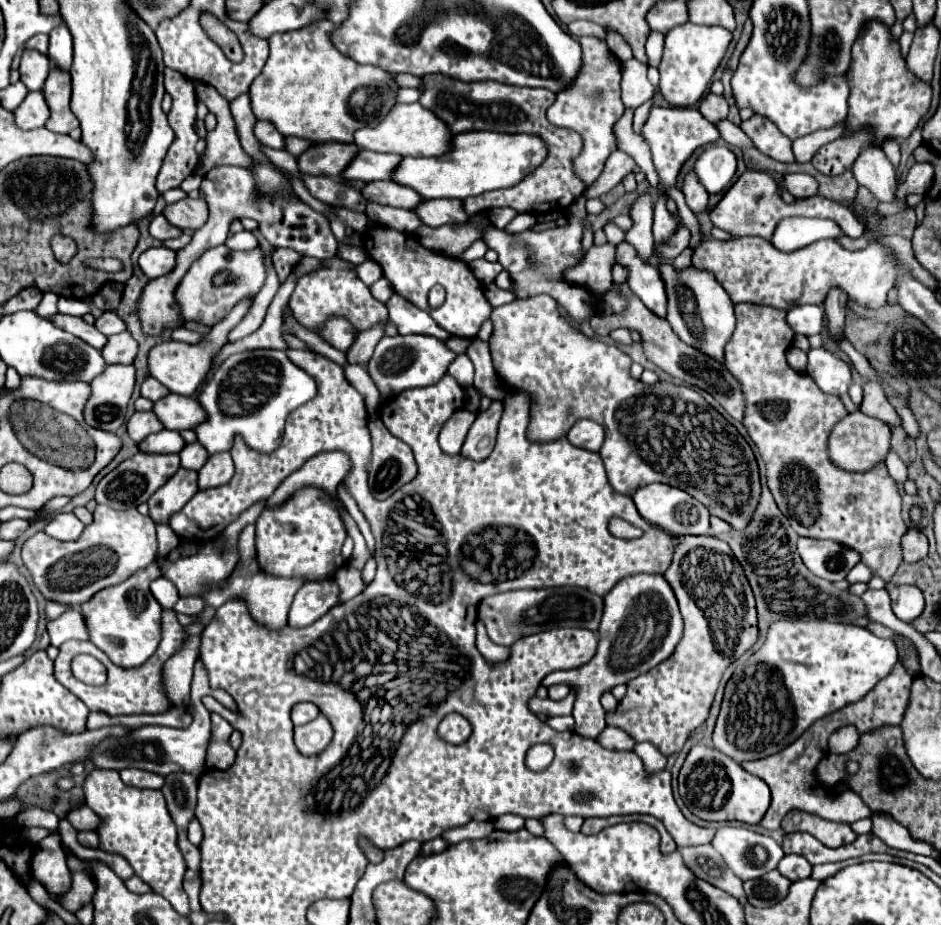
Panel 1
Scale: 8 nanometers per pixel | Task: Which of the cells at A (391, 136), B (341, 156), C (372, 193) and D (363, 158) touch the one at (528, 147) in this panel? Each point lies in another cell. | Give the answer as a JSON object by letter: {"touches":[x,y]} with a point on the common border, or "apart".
{"A":{"touches":[431,156]},"B":"apart","C":{"touches":[409,188]},"D":{"touches":[394,168]}}

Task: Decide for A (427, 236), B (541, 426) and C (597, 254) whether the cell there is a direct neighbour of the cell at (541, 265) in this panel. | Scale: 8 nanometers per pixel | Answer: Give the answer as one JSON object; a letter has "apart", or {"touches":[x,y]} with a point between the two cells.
{"A":{"touches":[476,225]},"B":{"touches":[542,293]},"C":{"touches":[573,283]}}

